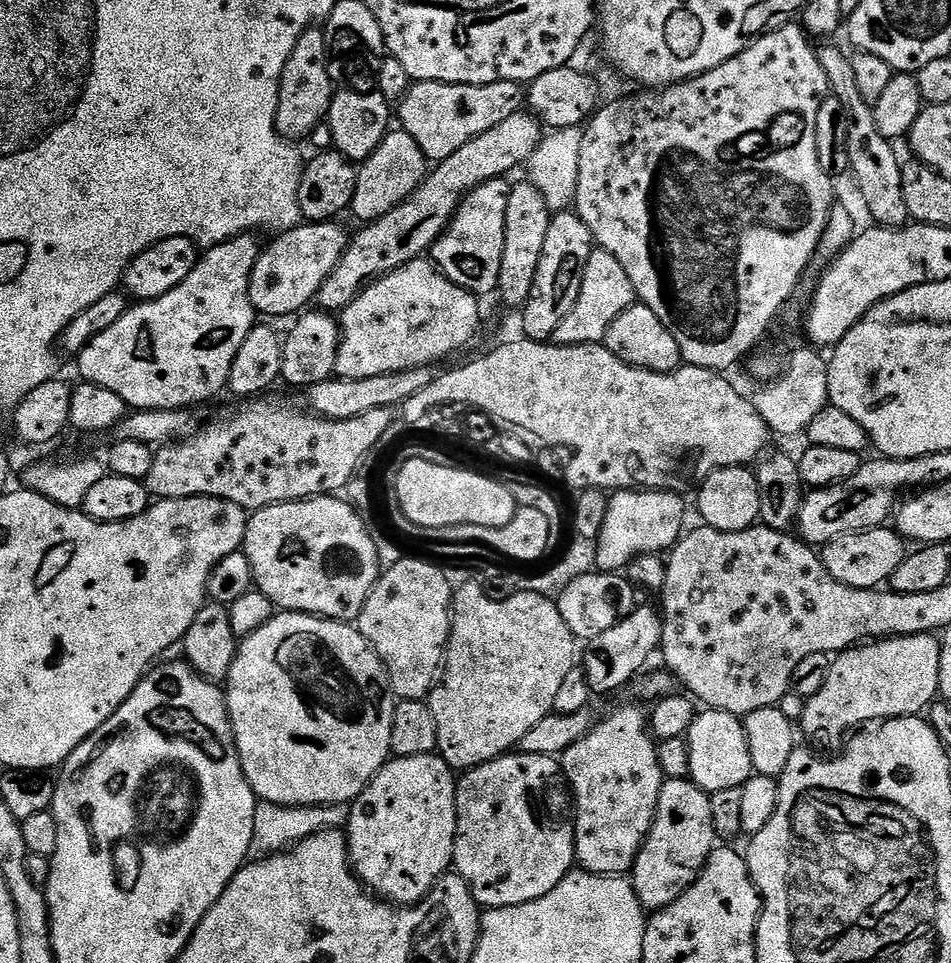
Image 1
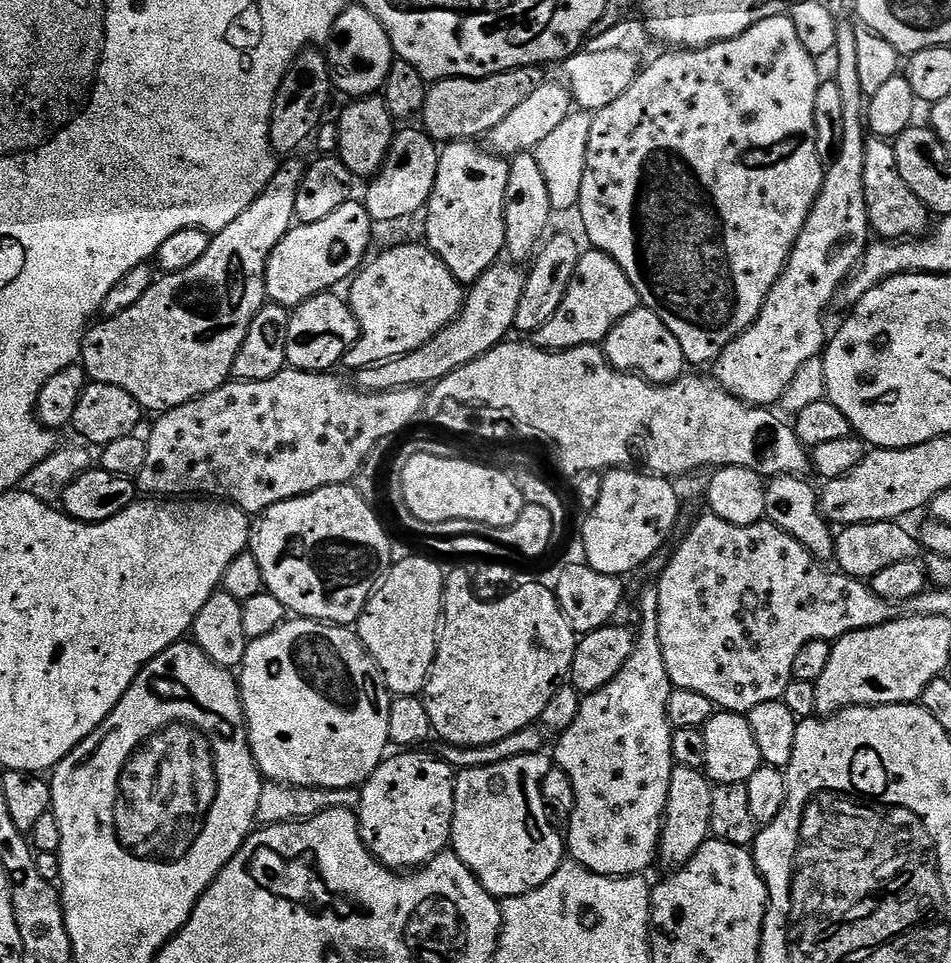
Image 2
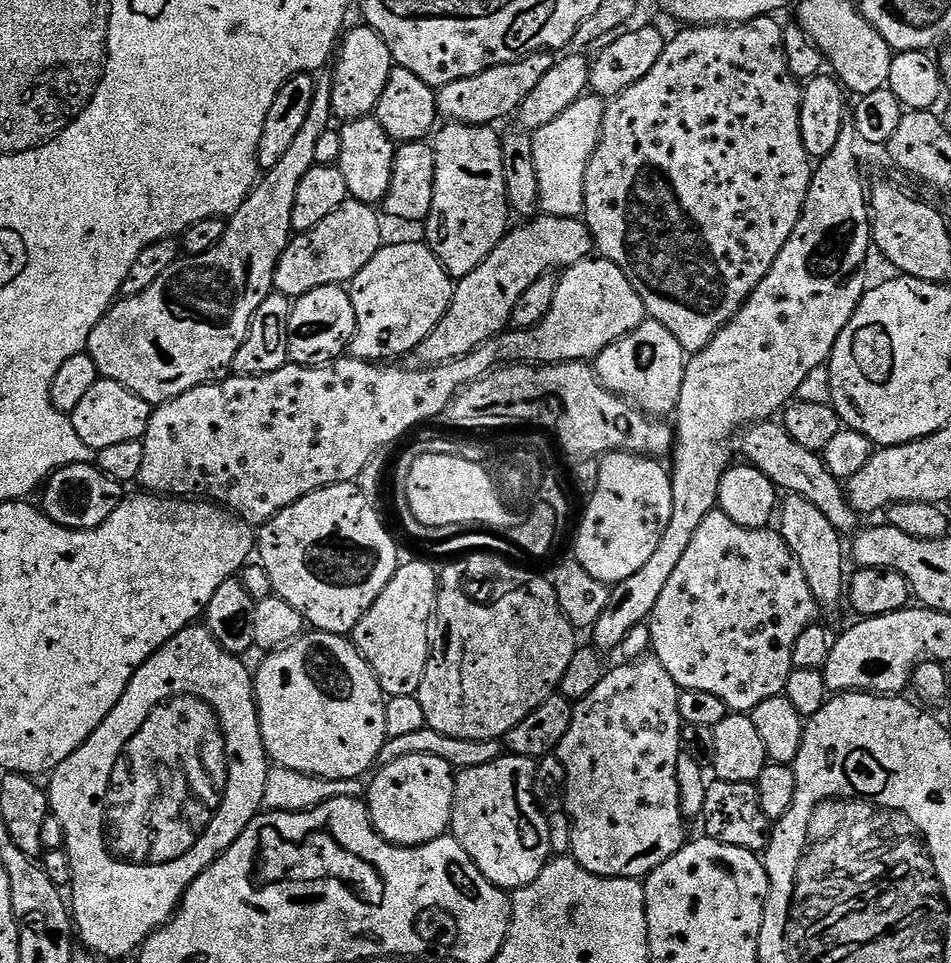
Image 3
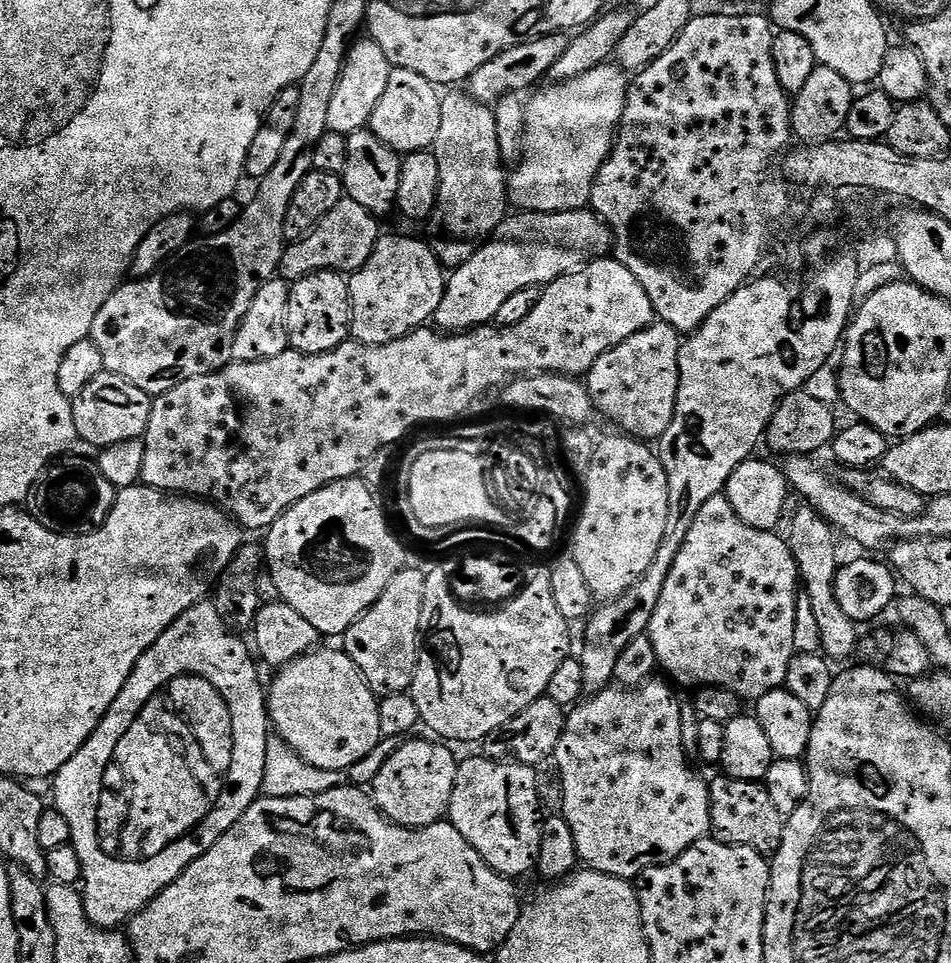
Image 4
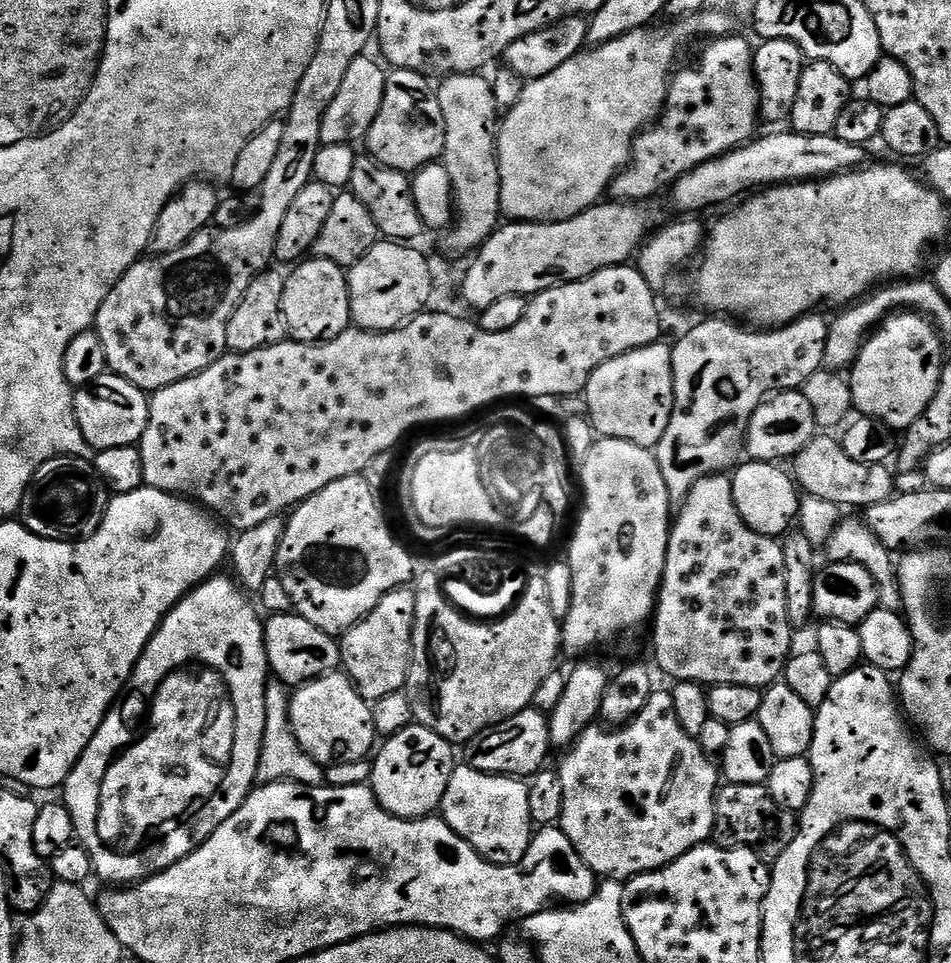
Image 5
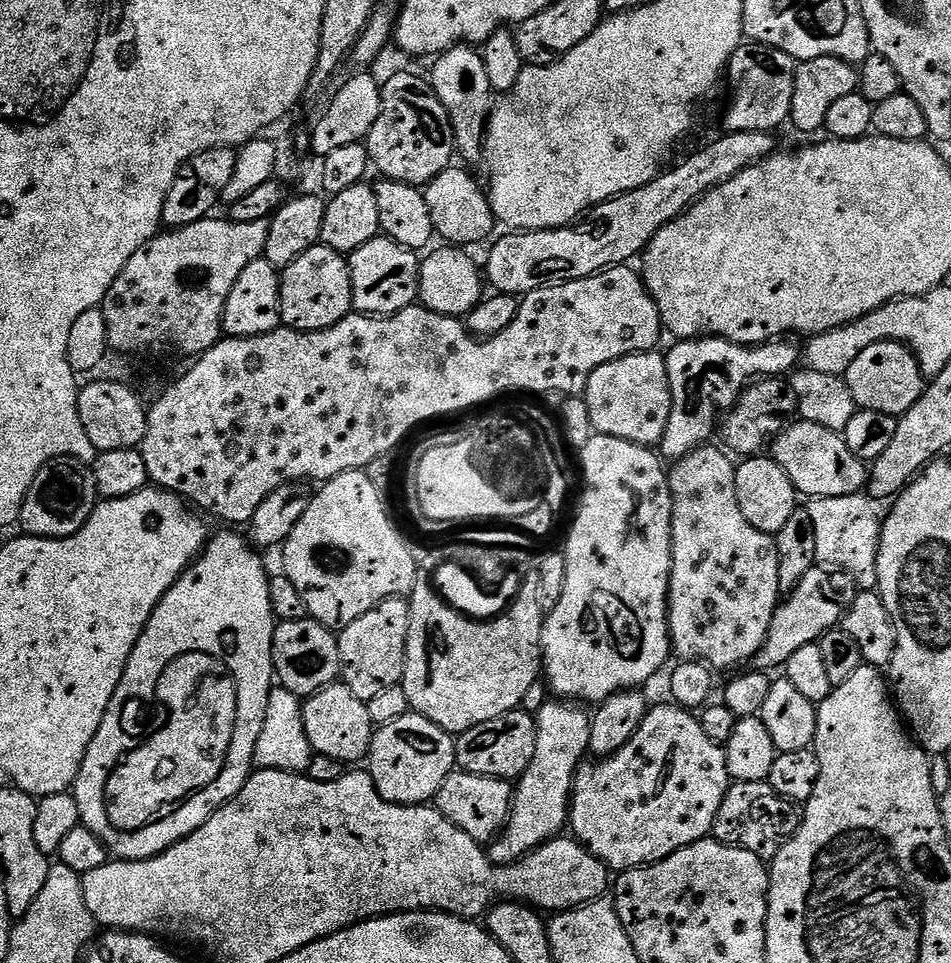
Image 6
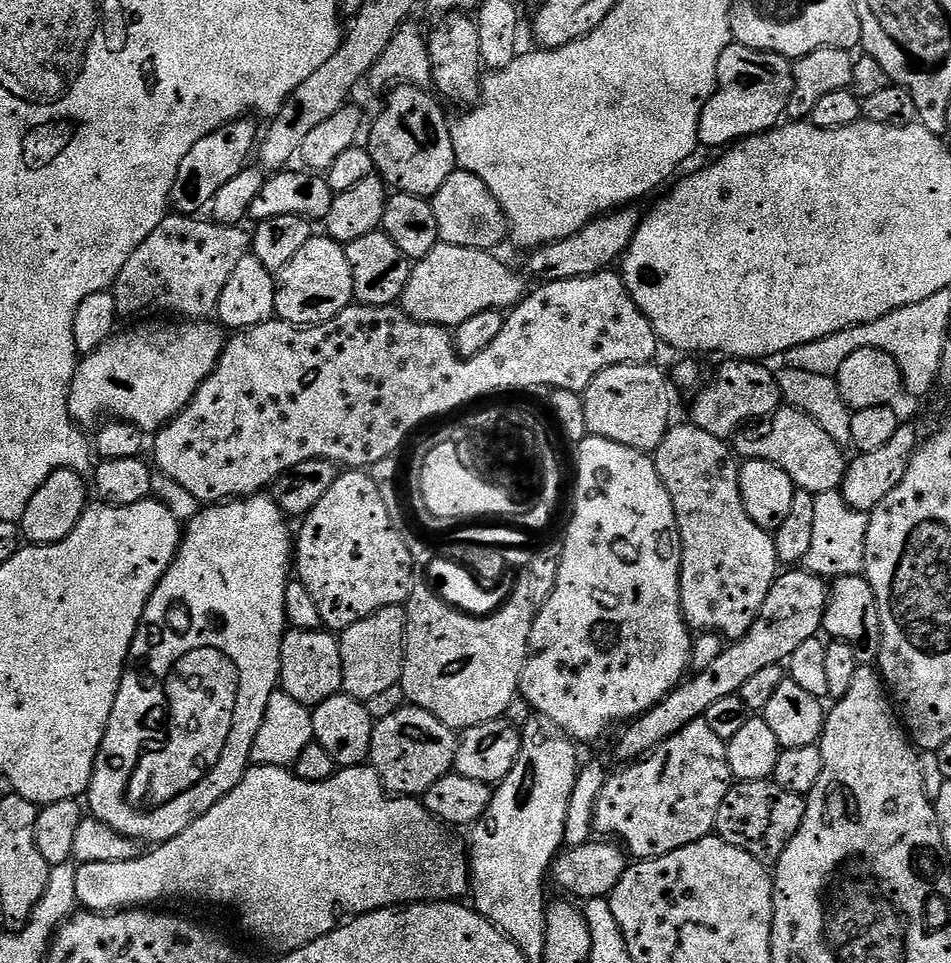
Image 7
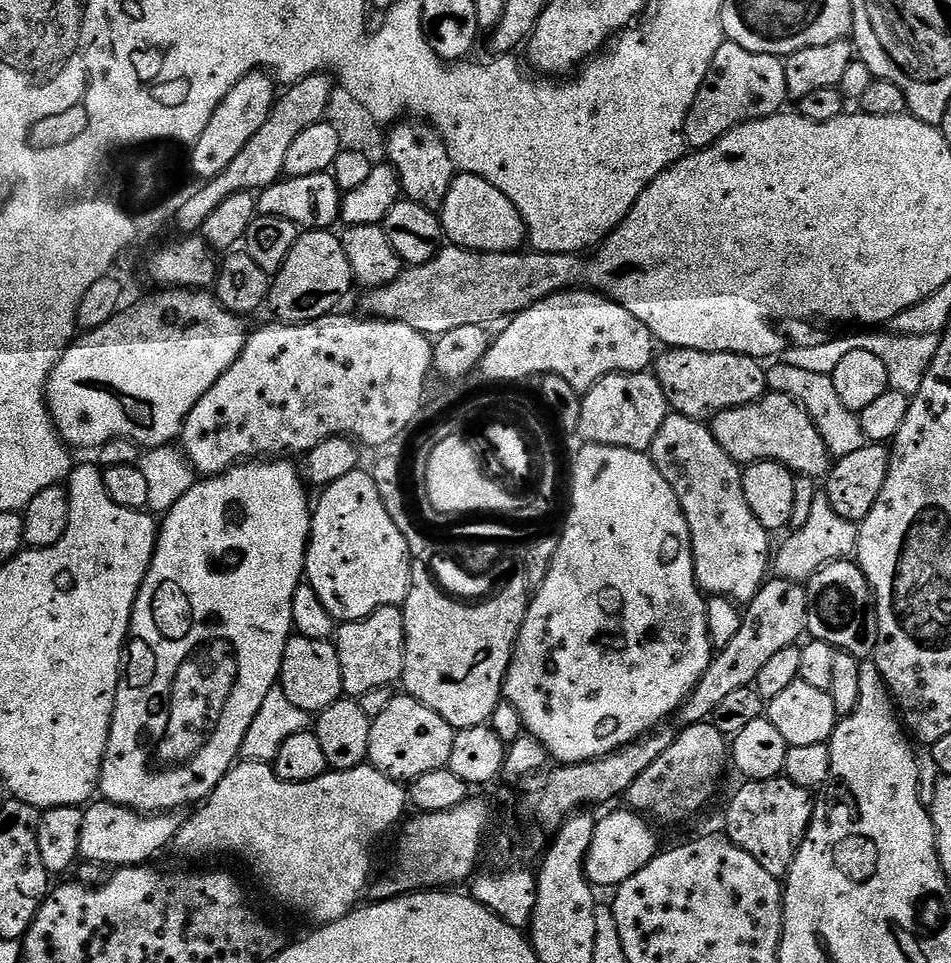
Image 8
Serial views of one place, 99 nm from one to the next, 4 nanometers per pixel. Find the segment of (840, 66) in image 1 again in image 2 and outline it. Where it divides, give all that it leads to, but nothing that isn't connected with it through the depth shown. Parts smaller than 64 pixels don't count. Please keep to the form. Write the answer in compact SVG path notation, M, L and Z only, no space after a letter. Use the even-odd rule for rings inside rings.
M879 138L867 141L862 180L869 227L875 235L879 235L879 239L894 242L903 238L919 238L929 231L929 210L898 174L897 159L894 158L892 145L887 141Z

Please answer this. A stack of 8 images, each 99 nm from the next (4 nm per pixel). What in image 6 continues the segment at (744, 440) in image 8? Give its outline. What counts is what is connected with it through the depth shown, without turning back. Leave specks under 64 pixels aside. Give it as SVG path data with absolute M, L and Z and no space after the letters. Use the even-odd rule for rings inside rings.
M797 419L779 432L770 445L770 456L778 466L782 466L801 497L850 496L863 493L868 483L865 461L850 454L850 446L846 446L843 435L809 420Z

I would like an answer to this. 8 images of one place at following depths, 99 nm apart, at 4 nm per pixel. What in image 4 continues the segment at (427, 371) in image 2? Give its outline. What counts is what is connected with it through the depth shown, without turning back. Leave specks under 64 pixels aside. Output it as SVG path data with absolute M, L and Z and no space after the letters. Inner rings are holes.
M579 208L573 212L525 212L505 215L491 237L479 250L447 277L442 302L434 324L445 334L467 332L495 321L506 298L518 290L553 284L566 274L574 274L613 251L612 230L601 216Z

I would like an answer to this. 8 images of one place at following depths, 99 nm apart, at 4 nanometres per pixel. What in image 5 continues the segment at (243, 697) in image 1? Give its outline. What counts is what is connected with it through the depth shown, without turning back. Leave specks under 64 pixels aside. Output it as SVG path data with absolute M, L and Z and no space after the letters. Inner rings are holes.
M343 671L330 672L299 685L290 699L292 729L298 742L321 766L363 760L369 755L368 751L373 751L378 737L369 701L360 697Z

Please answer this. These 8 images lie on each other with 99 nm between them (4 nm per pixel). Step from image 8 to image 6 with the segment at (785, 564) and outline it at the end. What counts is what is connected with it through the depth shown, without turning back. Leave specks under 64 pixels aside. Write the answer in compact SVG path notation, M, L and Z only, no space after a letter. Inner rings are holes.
M861 493L838 498L815 497L807 505L808 513L814 518L817 563L822 566L834 565L835 568L851 573L861 591L877 589L877 546L880 544L882 518L880 514L877 514L875 507L877 508L877 505L867 495Z

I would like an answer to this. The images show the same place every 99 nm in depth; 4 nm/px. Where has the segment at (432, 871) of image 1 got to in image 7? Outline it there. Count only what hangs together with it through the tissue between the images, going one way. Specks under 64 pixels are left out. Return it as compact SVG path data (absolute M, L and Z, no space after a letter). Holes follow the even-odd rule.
M405 706L390 714L390 718L375 721L370 764L389 793L420 798L430 786L434 786L434 782L438 782L438 778L453 771L457 739L457 733L438 722L434 714L415 706Z

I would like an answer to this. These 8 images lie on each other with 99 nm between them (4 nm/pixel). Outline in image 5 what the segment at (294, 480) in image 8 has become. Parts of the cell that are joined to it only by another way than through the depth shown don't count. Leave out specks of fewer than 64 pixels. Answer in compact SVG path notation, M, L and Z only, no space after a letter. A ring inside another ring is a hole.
M220 575L209 576L204 583L187 592L164 617L160 629L152 635L152 640L145 646L140 660L133 666L132 677L124 685L123 692L106 714L102 726L94 734L82 758L62 785L62 803L74 818L76 840L83 844L90 854L93 873L109 880L112 883L109 885L131 886L186 858L196 849L197 844L206 842L206 838L214 834L214 830L218 830L218 826L222 826L222 822L226 822L226 818L230 818L230 814L234 814L238 806L242 806L242 802L257 783L256 771L262 750L262 734L266 730L266 686L270 679L268 655L264 645L264 620L257 605L253 601L252 605L247 600L249 597L241 591L237 581L231 575Z

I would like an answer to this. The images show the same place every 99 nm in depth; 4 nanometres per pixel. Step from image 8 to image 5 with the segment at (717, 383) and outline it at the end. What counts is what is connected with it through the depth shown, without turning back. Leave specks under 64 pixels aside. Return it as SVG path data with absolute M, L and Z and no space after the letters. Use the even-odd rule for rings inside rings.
M777 390L765 396L764 401L754 410L748 423L748 432L744 436L743 451L754 460L791 461L817 434L814 409L810 402L806 402L803 391Z

